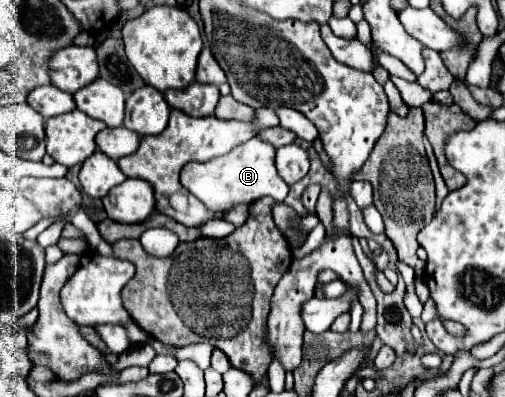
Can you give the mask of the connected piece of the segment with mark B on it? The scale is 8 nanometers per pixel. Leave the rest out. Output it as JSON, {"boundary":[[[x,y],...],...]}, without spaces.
{"boundary":[[[259,137],[235,147],[227,155],[215,157],[205,163],[187,163],[181,169],[181,185],[207,205],[215,215],[223,215],[237,205],[251,205],[255,199],[271,195],[275,201],[283,201],[289,187],[281,181],[275,169],[275,147]]]}

